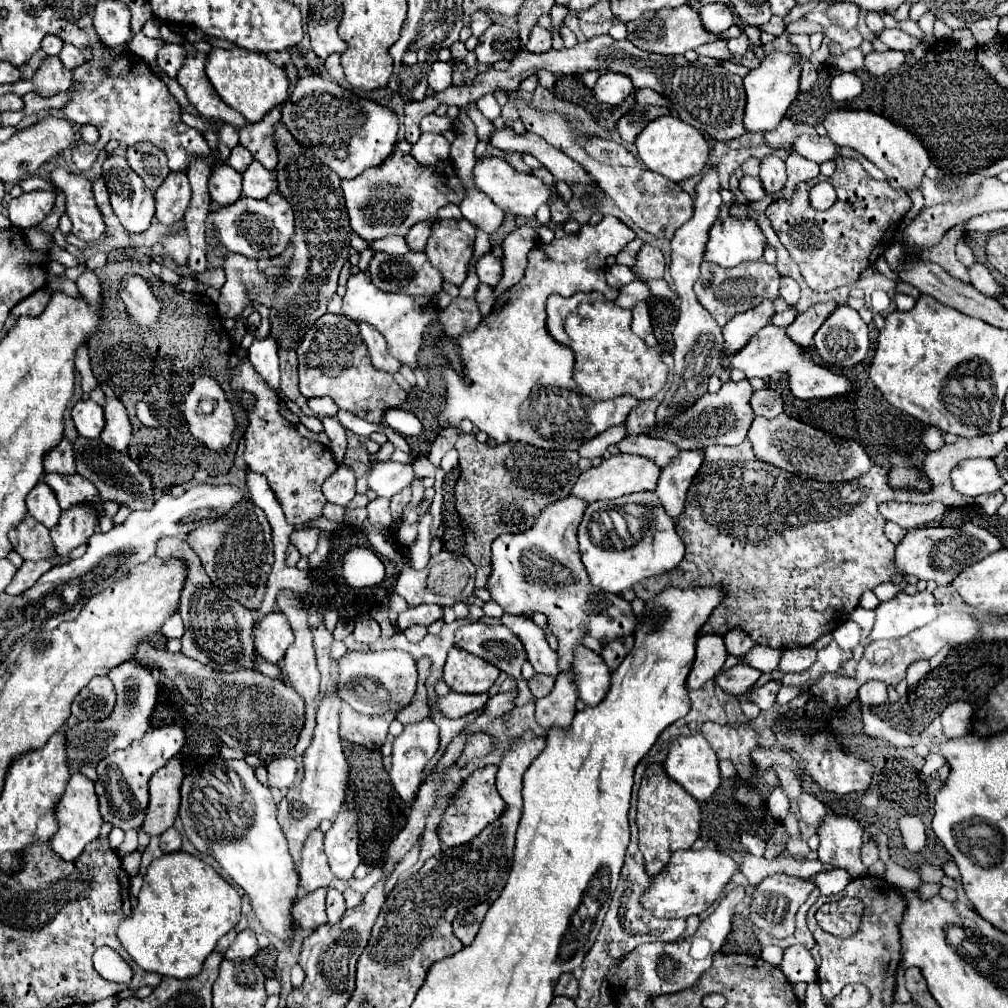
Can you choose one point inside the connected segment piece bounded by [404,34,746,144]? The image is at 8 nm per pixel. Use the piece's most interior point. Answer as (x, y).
(710, 98)

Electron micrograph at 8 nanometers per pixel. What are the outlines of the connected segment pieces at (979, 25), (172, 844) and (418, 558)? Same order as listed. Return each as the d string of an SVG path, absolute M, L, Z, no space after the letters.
M998 16L986 18L986 20L978 20L978 22L972 22L972 24L970 24L970 32L972 32L972 36L976 38L978 44L986 44L986 42L992 40L992 36L998 34L998 28L996 28L998 22L1000 22Z
M174 828L166 830L166 832L160 836L160 848L162 848L162 852L166 852L166 854L178 852L180 846L182 846L182 838L180 838L180 834L178 834Z
M428 509L418 528L418 540L410 546L410 566L414 570L426 568L426 564L430 562L430 552L428 552L430 550L430 520L432 515Z

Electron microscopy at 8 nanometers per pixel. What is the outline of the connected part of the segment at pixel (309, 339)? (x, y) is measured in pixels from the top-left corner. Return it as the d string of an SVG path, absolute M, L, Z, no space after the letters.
M324 314L314 324L314 328L308 330L296 352L300 392L306 398L330 396L338 404L338 408L348 410L374 424L380 424L388 408L396 408L406 402L406 392L396 384L396 380L390 374L382 374L380 370L374 370L374 366L370 366L370 356L358 332L358 326L346 316Z

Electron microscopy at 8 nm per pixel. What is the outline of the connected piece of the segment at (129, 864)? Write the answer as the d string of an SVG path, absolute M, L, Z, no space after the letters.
M132 852L132 854L124 856L122 864L124 864L124 870L126 870L130 876L136 876L136 874L138 874L138 868L140 868L140 852Z

